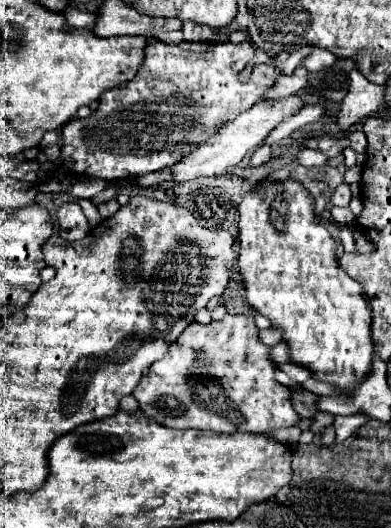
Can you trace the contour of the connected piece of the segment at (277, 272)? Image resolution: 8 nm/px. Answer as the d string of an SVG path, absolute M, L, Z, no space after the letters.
M296 179L260 183L246 191L238 205L238 265L246 285L246 301L264 317L274 323L274 329L282 329L284 341L290 345L292 363L304 365L316 375L336 377L336 387L352 393L352 389L370 373L370 361L374 355L370 323L372 311L368 297L358 281L338 265L336 241L318 221L314 213L312 193Z

